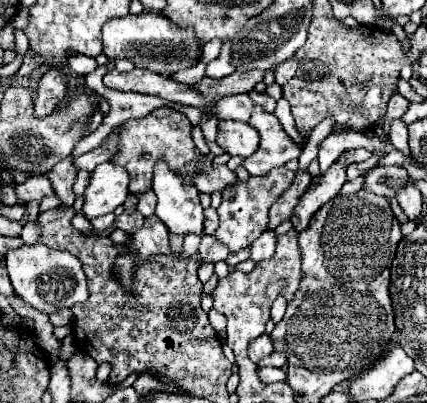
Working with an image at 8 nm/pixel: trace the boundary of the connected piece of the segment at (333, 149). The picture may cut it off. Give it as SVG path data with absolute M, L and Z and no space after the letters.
M348 132L348 134L330 134L322 140L322 144L318 146L318 162L320 162L320 170L324 174L324 170L328 170L332 166L332 162L344 152L344 150L352 150L352 148L366 148L366 150L386 150L392 152L394 146L390 144L390 140L382 142L378 136L368 138L364 134L356 134L356 132Z

